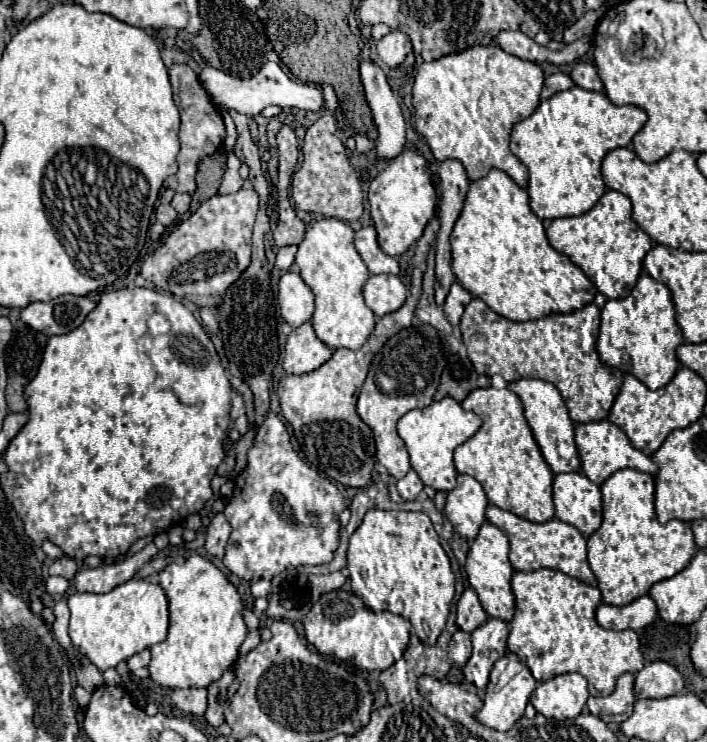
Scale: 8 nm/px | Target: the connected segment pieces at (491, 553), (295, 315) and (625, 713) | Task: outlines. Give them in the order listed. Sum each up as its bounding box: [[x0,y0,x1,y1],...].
[[466,522,514,622],[278,272,314,328],[588,674,634,722]]

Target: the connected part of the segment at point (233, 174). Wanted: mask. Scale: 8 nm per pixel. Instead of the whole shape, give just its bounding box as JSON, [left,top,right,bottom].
[218,152,244,194]

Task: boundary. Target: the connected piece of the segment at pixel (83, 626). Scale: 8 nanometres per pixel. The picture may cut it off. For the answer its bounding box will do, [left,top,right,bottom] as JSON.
[70,578,168,670]

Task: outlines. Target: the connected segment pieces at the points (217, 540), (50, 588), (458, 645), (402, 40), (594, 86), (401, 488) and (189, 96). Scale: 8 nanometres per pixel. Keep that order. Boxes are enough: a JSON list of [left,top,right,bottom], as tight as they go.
[[204,512,232,558],[46,576,68,594],[448,630,472,666],[378,30,412,68],[570,62,604,92],[396,470,424,500],[164,64,224,194]]

